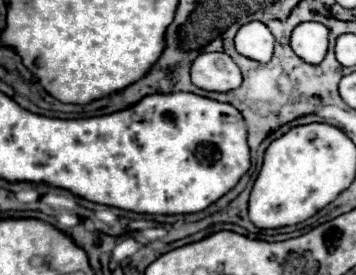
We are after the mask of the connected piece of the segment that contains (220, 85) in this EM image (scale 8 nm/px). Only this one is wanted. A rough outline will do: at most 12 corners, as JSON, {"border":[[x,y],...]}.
{"border":[[224,52],[200,54],[192,84],[230,92],[242,74]]}

